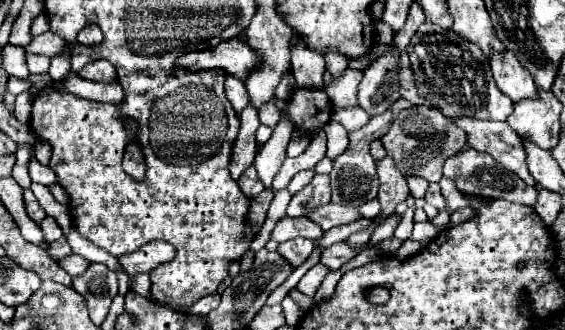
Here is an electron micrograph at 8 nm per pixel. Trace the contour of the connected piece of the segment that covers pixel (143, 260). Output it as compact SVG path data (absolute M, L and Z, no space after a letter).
M154 240L154 242L144 244L142 248L138 248L132 254L120 256L118 262L130 278L136 278L138 274L150 274L156 266L174 260L174 254L176 254L176 250L172 244L168 244L164 240Z

